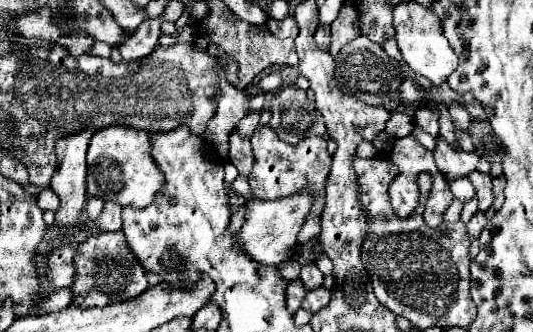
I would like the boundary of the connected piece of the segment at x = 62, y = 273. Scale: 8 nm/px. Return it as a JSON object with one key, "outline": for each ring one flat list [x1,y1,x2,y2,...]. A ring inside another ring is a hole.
{"outline":[[63,245,61,249,55,249,49,255,47,261,47,277,51,279,53,289,61,289,61,287,69,287,75,279,75,265,73,265,73,257,75,257,77,249]]}

